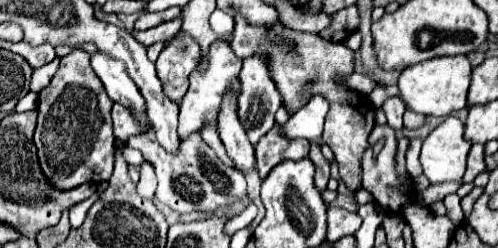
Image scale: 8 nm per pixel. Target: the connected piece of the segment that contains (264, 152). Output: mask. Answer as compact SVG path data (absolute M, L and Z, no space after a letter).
M275 124L273 130L269 130L257 144L255 144L255 158L257 158L257 170L259 176L265 178L273 166L277 166L283 160L301 160L309 154L309 142L307 140L293 140L289 142L279 134L279 126Z

